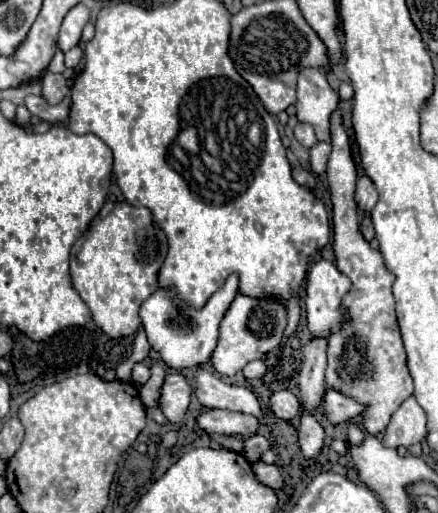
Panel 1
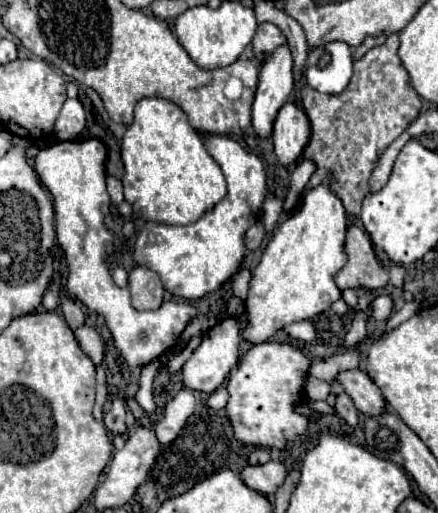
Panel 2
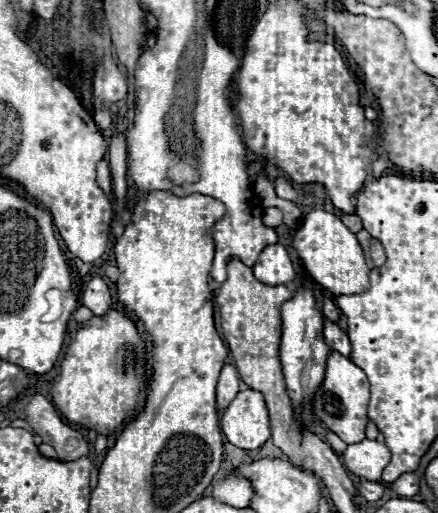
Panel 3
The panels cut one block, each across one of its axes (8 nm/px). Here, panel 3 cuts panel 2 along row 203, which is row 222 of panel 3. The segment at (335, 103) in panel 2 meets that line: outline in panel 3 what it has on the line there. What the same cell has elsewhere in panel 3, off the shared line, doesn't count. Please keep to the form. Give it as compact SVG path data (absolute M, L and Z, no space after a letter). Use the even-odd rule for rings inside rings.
M336 210L336 214L340 216L340 220L352 230L352 232L360 232L364 226L362 226L362 220L356 216L356 214L344 214L344 212L338 212Z

